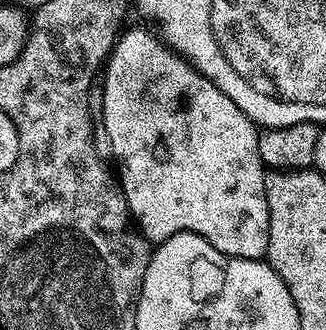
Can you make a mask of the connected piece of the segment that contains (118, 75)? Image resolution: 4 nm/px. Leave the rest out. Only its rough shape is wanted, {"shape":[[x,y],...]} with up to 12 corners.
{"shape":[[126,27],[101,120],[150,242],[269,251],[258,125]]}

